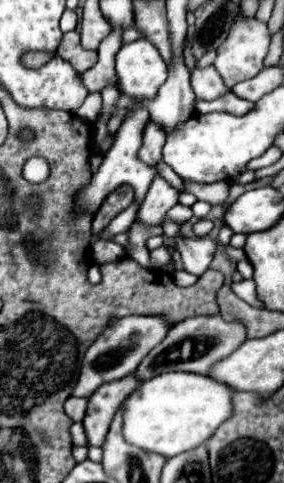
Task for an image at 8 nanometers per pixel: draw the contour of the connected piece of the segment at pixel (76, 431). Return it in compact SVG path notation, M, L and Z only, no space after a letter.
M81 422L71 424L69 434L71 434L71 440L73 440L75 446L87 446L87 436L85 436L85 432L83 432L83 424L81 424Z

